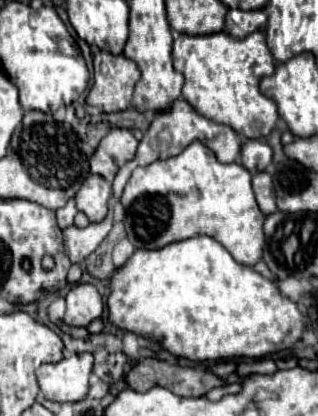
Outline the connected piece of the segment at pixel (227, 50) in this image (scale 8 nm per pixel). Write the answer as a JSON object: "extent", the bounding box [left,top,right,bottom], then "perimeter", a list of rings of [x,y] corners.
{"extent":[172,31,278,139],"perimeter":[[[224,31],[212,33],[212,35],[176,35],[174,39],[174,49],[172,49],[172,61],[174,69],[184,75],[184,87],[182,87],[182,97],[206,119],[212,119],[216,123],[232,127],[236,133],[240,133],[246,139],[262,139],[268,137],[270,131],[274,129],[278,121],[278,107],[272,99],[260,93],[258,83],[260,83],[260,73],[256,71],[256,65],[276,65],[274,57],[266,45],[264,33],[256,31],[244,39],[236,39]]]}

